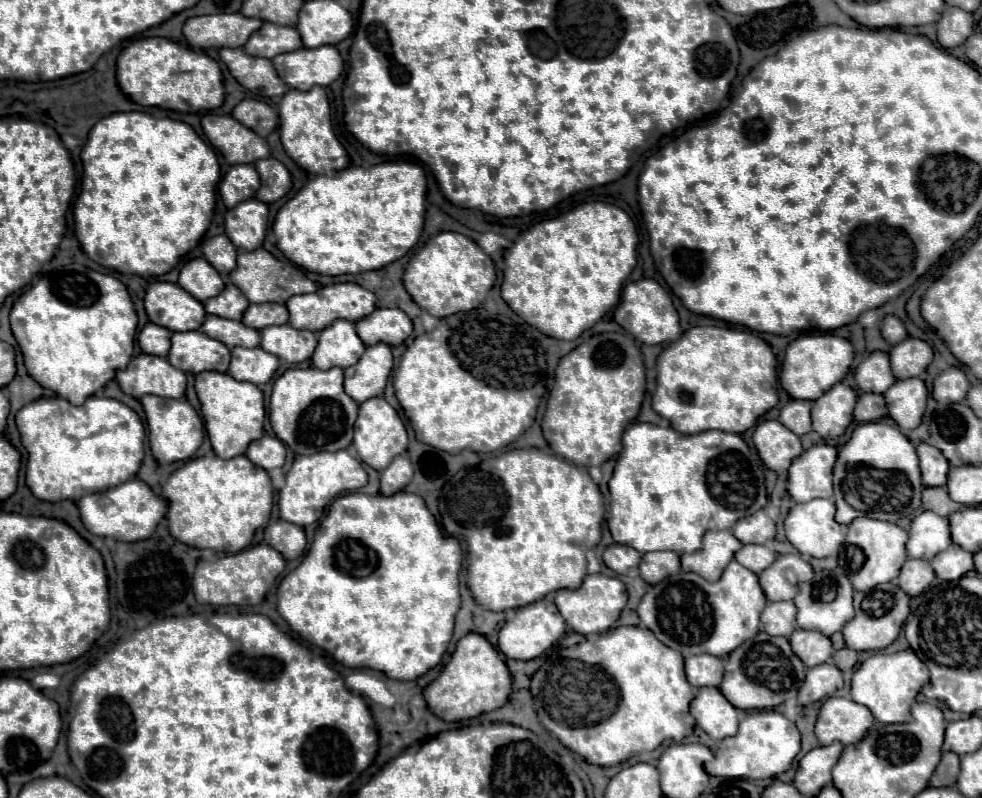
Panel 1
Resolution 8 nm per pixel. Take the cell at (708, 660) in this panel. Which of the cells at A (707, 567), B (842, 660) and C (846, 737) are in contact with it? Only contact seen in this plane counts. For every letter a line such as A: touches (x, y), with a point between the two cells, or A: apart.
A: apart
B: apart
C: apart

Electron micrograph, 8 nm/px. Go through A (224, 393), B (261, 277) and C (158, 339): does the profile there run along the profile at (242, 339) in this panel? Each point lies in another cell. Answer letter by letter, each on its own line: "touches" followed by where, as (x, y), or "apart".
A: apart
B: apart
C: apart

